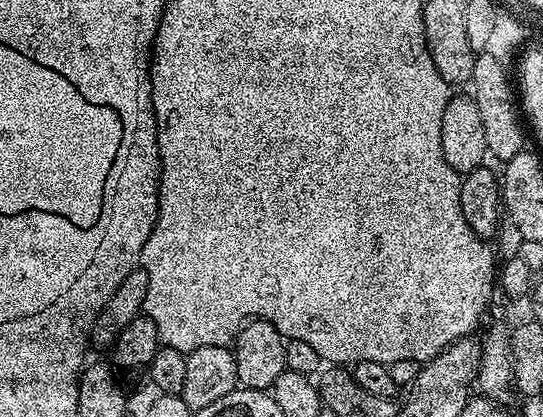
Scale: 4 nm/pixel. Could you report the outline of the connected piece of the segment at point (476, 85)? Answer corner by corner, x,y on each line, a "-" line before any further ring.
492,51
475,55
475,70
471,81
471,95
479,106
479,115
483,118
483,138
487,138
486,153
499,162
514,158
526,147
525,132
521,129
523,112
511,79
511,72
503,63
502,57

